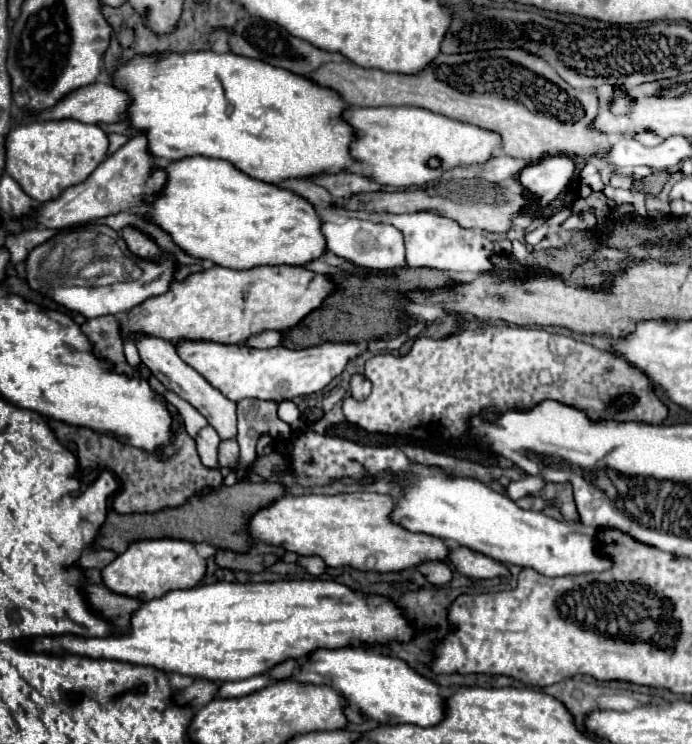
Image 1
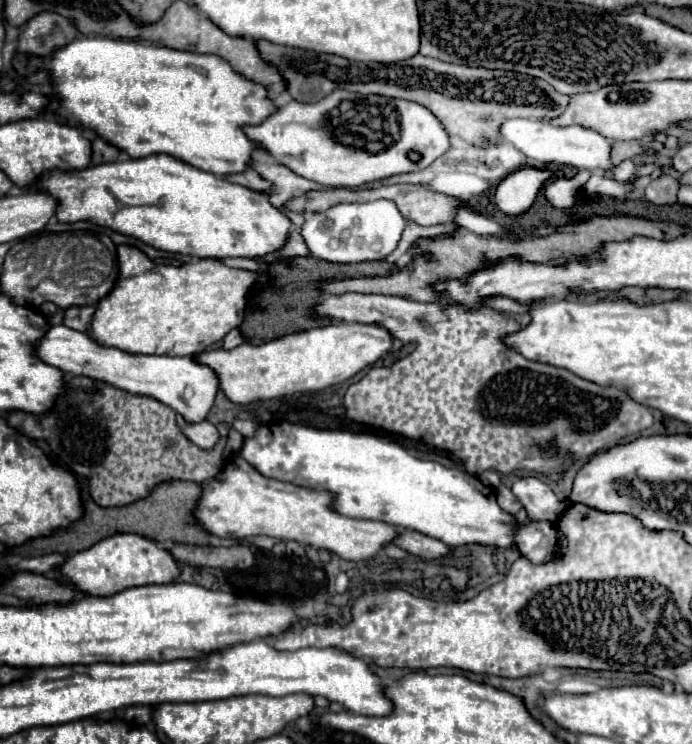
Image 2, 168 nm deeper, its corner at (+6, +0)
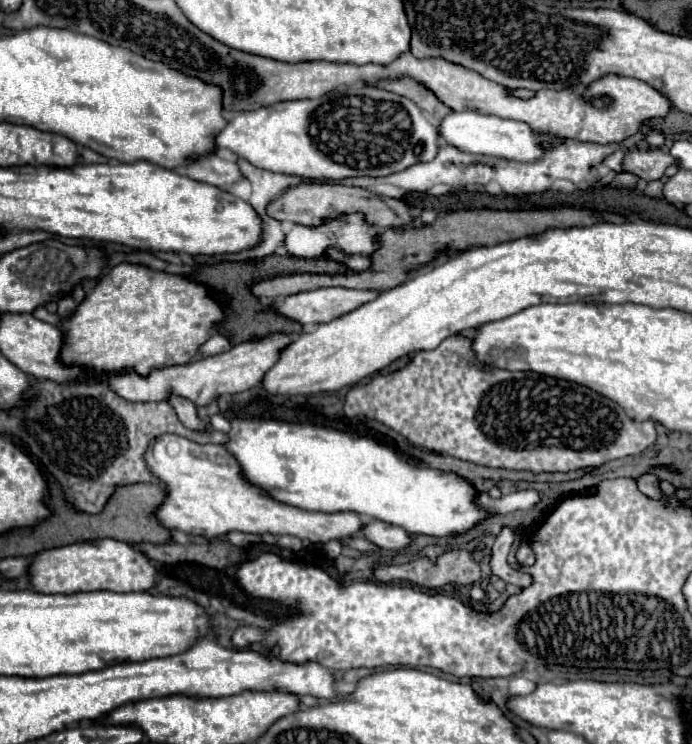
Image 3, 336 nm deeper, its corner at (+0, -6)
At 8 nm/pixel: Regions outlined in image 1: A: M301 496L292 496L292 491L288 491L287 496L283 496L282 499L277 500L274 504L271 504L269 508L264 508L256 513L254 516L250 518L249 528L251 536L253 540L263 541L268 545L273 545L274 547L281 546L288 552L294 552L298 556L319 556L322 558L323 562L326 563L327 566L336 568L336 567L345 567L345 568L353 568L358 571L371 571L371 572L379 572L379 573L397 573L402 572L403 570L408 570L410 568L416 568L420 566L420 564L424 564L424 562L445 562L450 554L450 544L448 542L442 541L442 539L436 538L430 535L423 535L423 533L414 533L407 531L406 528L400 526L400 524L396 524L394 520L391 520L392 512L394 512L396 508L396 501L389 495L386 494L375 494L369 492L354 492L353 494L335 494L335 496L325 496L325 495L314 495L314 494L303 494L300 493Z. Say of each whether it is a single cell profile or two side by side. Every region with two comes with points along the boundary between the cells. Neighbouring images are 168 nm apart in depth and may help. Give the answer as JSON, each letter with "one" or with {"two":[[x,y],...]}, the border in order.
{"A":"one"}

